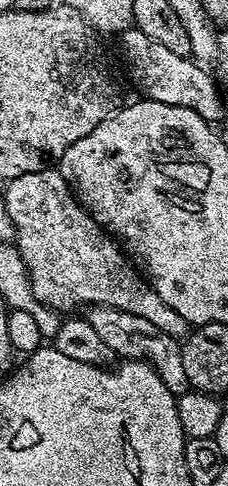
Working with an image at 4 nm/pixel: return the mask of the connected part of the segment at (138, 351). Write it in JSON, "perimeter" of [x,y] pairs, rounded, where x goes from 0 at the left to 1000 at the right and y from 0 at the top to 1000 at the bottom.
{"perimeter":[[[417,626],[382,642],[395,644],[373,644],[368,656],[395,665],[404,679],[421,679],[421,687],[439,687],[456,712],[474,712],[504,735],[535,733],[518,737],[539,743],[627,741],[640,749],[662,749],[684,770],[702,770],[719,794],[737,794],[737,802],[754,802],[772,817],[838,805],[825,770],[807,763],[798,712],[768,693],[719,687],[719,679],[702,679],[702,671],[671,663],[649,663],[649,654],[614,654],[614,646],[561,646],[553,638]]]}

